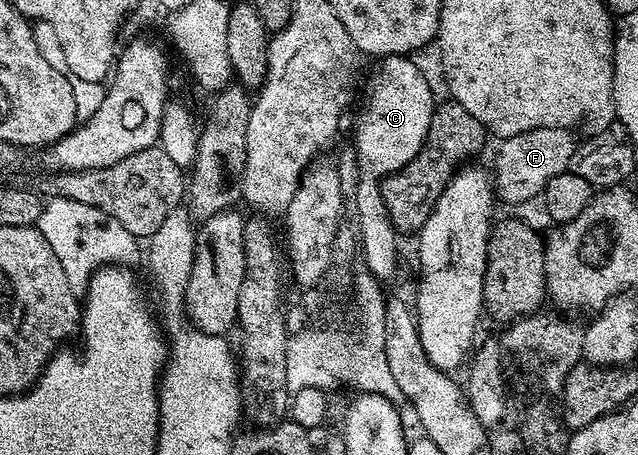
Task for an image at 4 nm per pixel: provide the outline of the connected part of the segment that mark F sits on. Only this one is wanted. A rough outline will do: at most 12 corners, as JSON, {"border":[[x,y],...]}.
{"border":[[567,127],[503,141],[494,192],[508,204],[543,193],[578,155]]}

